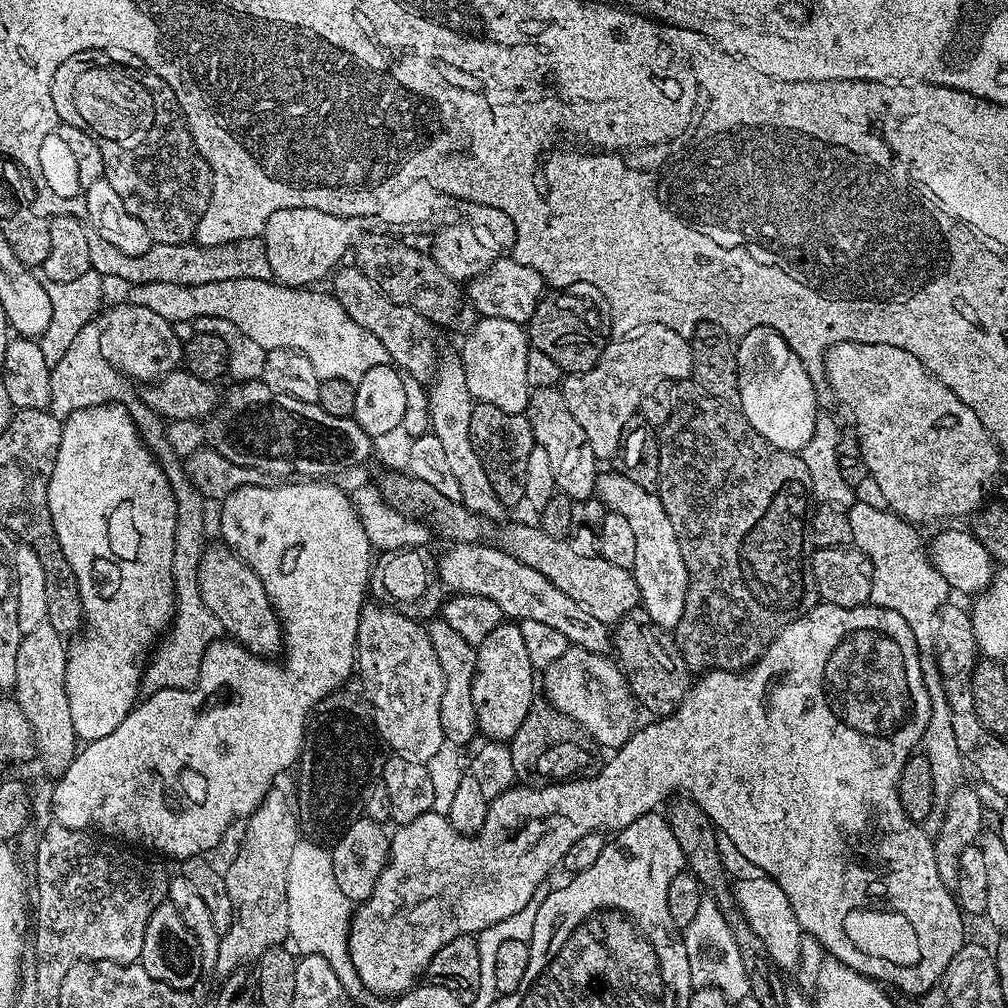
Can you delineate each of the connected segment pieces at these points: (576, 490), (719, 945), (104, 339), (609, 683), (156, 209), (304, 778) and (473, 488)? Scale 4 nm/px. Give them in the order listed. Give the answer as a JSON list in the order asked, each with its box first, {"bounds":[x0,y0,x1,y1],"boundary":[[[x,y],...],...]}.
[{"bounds":[526,387,598,501],"boundary":[[[559,387],[531,389],[526,415],[536,447],[546,450],[546,459],[550,461],[550,470],[554,473],[556,491],[566,494],[573,501],[593,499],[598,464],[588,449],[586,430],[574,422],[574,414],[570,414],[570,406],[566,406],[563,391]]]},{"bounds":[682,898,750,1002],"boundary":[[[706,898],[702,906],[698,906],[698,914],[682,930],[686,958],[690,958],[690,978],[693,989],[717,988],[730,1002],[738,1002],[750,995],[746,966],[742,962],[742,954],[738,950],[738,942],[732,933],[732,925],[727,916],[720,912],[720,905],[715,899]]]},{"bounds":[100,302,184,382],"boundary":[[[131,302],[120,304],[108,316],[108,321],[103,321],[100,330],[100,349],[106,358],[109,366],[116,369],[120,376],[140,380],[139,382],[151,382],[161,374],[167,374],[181,367],[184,358],[184,344],[182,336],[175,332],[174,324],[162,318],[159,314],[154,314],[153,310],[148,310],[145,306],[136,305]]]},{"bounds":[542,646,638,750],"boundary":[[[569,646],[554,666],[543,669],[542,692],[544,688],[549,704],[573,720],[577,729],[588,731],[602,747],[619,750],[638,727],[638,705],[619,663],[608,658],[603,652]]]},{"bounds":[52,55,214,244],"boundary":[[[83,55],[71,56],[66,58],[66,62],[62,62],[62,66],[58,66],[58,70],[54,70],[52,101],[54,102],[57,121],[70,126],[78,126],[78,130],[86,130],[86,134],[90,134],[90,138],[94,138],[94,142],[98,142],[98,150],[102,150],[104,179],[110,182],[110,186],[114,186],[114,194],[118,194],[118,198],[122,198],[126,210],[130,210],[130,214],[134,214],[134,218],[138,218],[138,222],[142,222],[142,226],[146,226],[146,230],[152,236],[153,241],[170,244],[189,243],[196,235],[196,227],[202,214],[208,209],[210,194],[214,190],[214,172],[208,167],[207,160],[202,158],[198,145],[192,140],[192,130],[184,121],[184,110],[178,102],[174,90],[161,76],[144,74],[144,77],[140,77],[138,73],[131,72],[130,69],[123,68],[120,64],[99,64],[96,60],[88,59],[92,58],[85,58]]]},{"bounds":[296,678,382,841],"boundary":[[[359,678],[348,680],[316,705],[298,761],[300,793],[296,804],[300,807],[301,833],[307,839],[335,841],[357,819],[362,790],[382,764],[380,748],[372,704]]]},{"bounds":[428,358,506,522],"boundary":[[[458,358],[441,367],[437,373],[438,382],[428,396],[428,420],[432,423],[431,435],[438,438],[439,444],[446,453],[446,459],[454,478],[458,481],[458,490],[462,490],[459,503],[473,512],[474,515],[491,522],[506,512],[498,494],[494,494],[494,486],[490,486],[490,478],[486,478],[486,470],[482,467],[482,458],[476,456],[474,446],[470,442],[470,414],[474,401],[470,390],[466,386],[466,370],[464,363]]]}]

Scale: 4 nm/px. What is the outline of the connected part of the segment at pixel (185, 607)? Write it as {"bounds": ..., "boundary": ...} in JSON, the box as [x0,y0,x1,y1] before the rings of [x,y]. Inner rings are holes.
{"bounds":[140,478,222,697],"boundary":[[[187,478],[173,479],[172,489],[176,491],[176,529],[174,530],[174,566],[172,567],[172,577],[176,580],[176,615],[172,617],[171,628],[156,645],[144,669],[144,676],[140,679],[141,697],[153,696],[162,690],[195,688],[206,650],[222,636],[218,618],[214,618],[206,602],[202,602],[198,579],[200,559],[206,547],[206,539],[204,540],[206,500]]]}

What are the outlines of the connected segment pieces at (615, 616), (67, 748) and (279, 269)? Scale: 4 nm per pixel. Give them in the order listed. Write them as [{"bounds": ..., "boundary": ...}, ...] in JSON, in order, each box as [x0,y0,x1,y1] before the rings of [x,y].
[{"bounds":[506,523,640,626],"boundary":[[[535,523],[510,525],[506,550],[518,558],[518,562],[534,566],[538,574],[550,578],[550,582],[554,582],[562,594],[570,594],[570,598],[574,598],[578,606],[590,610],[598,622],[615,626],[625,614],[640,604],[640,591],[629,569],[614,566],[614,562],[606,562],[606,558],[599,554],[574,554],[567,540],[550,538],[550,534],[546,534]]]},{"bounds":[14,622,78,778],"boundary":[[[47,622],[34,626],[34,630],[23,633],[18,646],[18,658],[14,662],[14,699],[34,730],[36,739],[36,756],[44,763],[53,777],[59,778],[66,766],[76,757],[78,737],[74,722],[70,719],[70,698],[66,698],[66,662],[68,661],[68,644],[65,637],[54,630]]]},{"bounds":[262,208,361,288],"boundary":[[[279,208],[270,214],[262,237],[272,263],[273,277],[289,288],[316,286],[320,279],[331,277],[344,255],[357,243],[361,233],[359,216],[326,214],[314,208]]]}]

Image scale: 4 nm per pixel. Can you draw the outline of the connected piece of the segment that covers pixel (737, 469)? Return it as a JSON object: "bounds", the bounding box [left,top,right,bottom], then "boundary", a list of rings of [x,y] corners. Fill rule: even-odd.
{"bounds":[658,394,810,674],"boundary":[[[696,394],[696,397],[694,397],[693,400],[681,399],[679,403],[677,403],[676,409],[670,414],[670,418],[659,429],[658,439],[660,441],[660,487],[658,489],[658,495],[662,502],[662,506],[666,510],[666,514],[670,518],[670,526],[674,526],[674,534],[678,538],[678,550],[682,550],[682,562],[686,562],[686,570],[688,571],[686,606],[682,610],[682,618],[678,622],[678,626],[674,629],[676,648],[680,651],[682,658],[688,663],[688,667],[693,673],[703,674],[710,671],[743,672],[751,668],[752,665],[759,660],[760,655],[772,645],[772,639],[776,636],[776,633],[781,632],[786,625],[792,623],[797,616],[801,615],[802,609],[805,607],[804,580],[806,584],[806,572],[805,569],[804,572],[800,569],[800,555],[803,554],[804,548],[806,549],[806,513],[810,508],[810,503],[808,504],[808,500],[810,501],[810,470],[806,470],[806,462],[804,461],[803,455],[787,452],[786,450],[778,450],[778,446],[770,446],[770,442],[766,442],[766,438],[762,438],[762,434],[758,434],[758,430],[754,430],[750,426],[750,422],[745,418],[739,407],[718,402],[713,396]]]}

